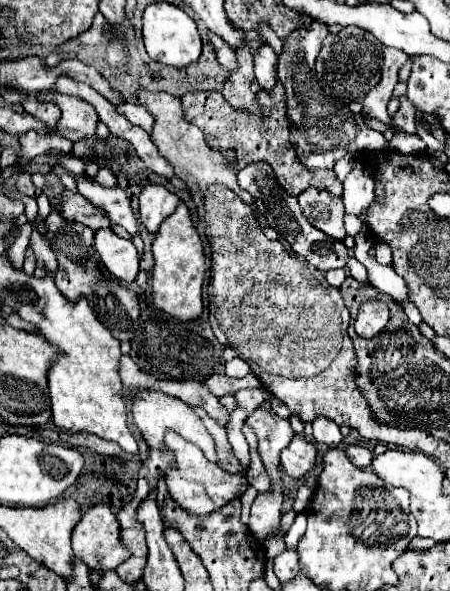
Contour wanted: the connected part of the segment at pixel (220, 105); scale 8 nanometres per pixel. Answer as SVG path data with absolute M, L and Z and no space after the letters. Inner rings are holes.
M278 81L278 85L274 85L274 89L268 91L260 91L258 99L262 101L264 109L268 111L266 117L262 117L262 127L260 133L256 133L256 117L252 113L238 113L232 109L232 105L216 91L204 93L204 91L196 91L196 93L186 93L182 97L182 107L184 107L184 115L190 123L194 123L196 127L200 127L204 131L206 143L210 145L210 149L214 151L228 151L232 149L236 153L234 157L234 171L240 171L246 163L250 161L266 161L272 165L276 179L280 181L280 185L290 193L290 195L298 195L308 187L318 187L318 189L326 189L334 195L342 195L344 187L338 181L338 177L334 175L332 169L308 169L296 155L294 147L290 145L290 119L286 115L286 91L284 85Z

